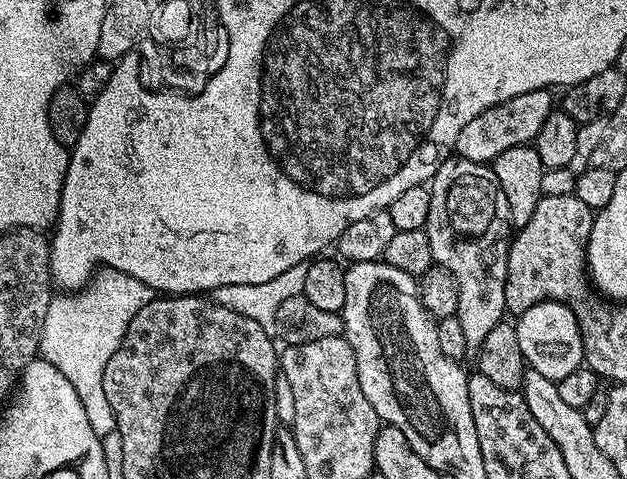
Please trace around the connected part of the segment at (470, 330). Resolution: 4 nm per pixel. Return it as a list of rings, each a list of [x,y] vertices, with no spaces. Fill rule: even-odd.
[[[458,157],[449,158],[440,165],[429,181],[429,190],[431,200],[425,228],[429,245],[433,248],[435,263],[453,273],[457,283],[457,309],[454,316],[461,323],[468,348],[478,349],[481,341],[485,341],[487,334],[493,330],[493,325],[504,322],[507,311],[507,248],[513,235],[509,201],[497,181],[494,166]]]

